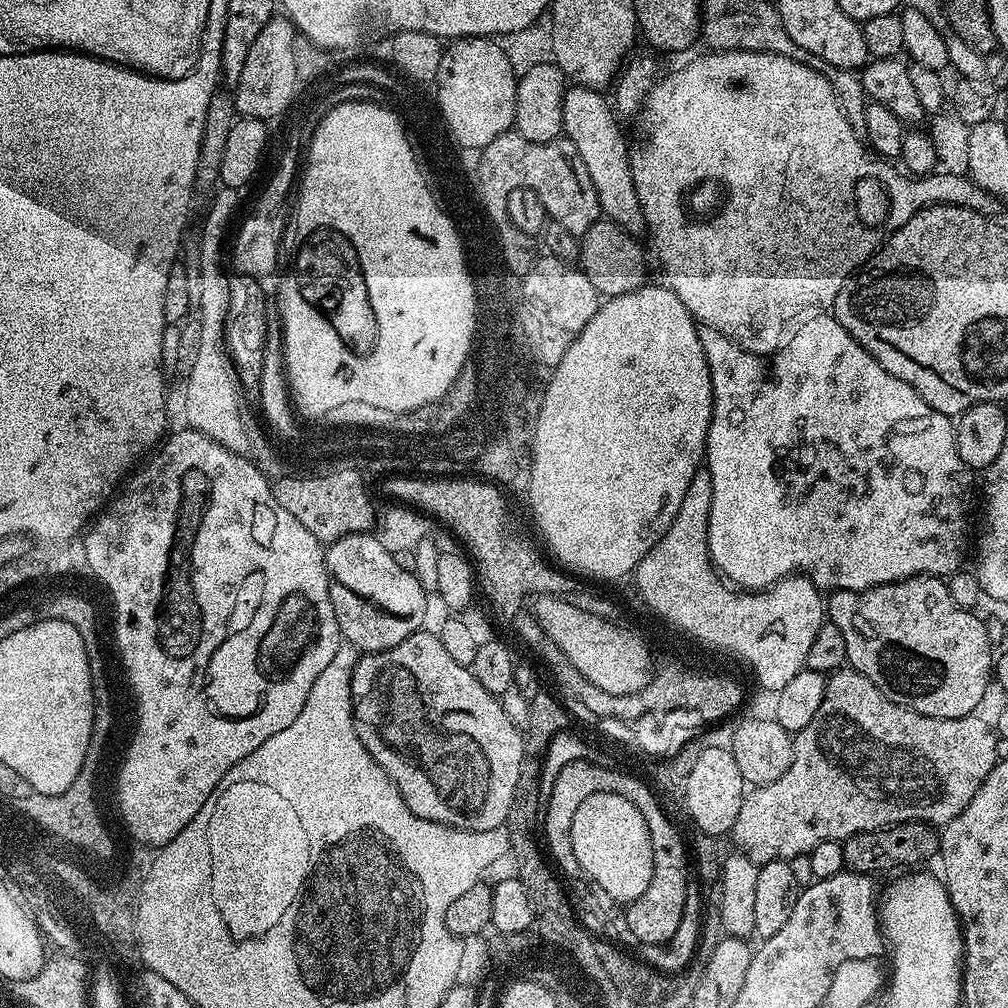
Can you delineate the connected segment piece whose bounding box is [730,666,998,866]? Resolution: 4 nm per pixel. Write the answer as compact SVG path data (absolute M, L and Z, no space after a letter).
M845 666L827 677L822 706L818 706L818 714L814 714L810 726L806 726L802 731L795 733L792 742L790 770L786 770L786 774L782 774L782 778L778 778L778 782L753 787L745 795L742 810L738 810L738 818L730 833L731 839L736 839L736 844L740 847L737 849L743 855L749 856L759 866L771 860L795 861L795 856L801 855L800 857L803 857L811 852L814 846L818 846L818 842L826 842L827 840L843 842L848 836L853 836L859 832L890 828L894 824L909 824L911 820L927 822L933 826L948 824L958 814L962 814L962 810L966 810L966 806L972 801L976 791L998 763L998 755L996 756L998 737L993 725L989 721L987 724L986 721L979 720L978 717L979 715L973 714L957 720L943 720L933 716L923 716L912 708L905 708L892 700L888 700L886 694L882 694L882 690L878 690L878 686L874 686L874 682L870 682L870 678L866 678L851 666Z

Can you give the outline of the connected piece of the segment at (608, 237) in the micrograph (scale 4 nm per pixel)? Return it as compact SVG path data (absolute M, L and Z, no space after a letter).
M607 218L595 220L590 230L586 230L586 234L579 237L579 267L601 297L630 294L645 287L644 275L648 272L648 260L644 257L643 246L636 240L639 239L633 233L619 228L613 220Z

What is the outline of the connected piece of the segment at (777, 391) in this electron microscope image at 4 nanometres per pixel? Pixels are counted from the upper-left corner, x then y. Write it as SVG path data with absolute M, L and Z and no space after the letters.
M821 314L804 320L800 326L801 328L792 337L789 335L780 347L769 355L772 356L769 360L764 356L755 356L754 353L747 352L744 349L747 347L741 346L730 336L722 335L718 330L706 327L699 329L702 354L706 354L706 366L710 370L710 382L712 383L712 417L710 418L706 441L706 471L710 474L710 482L712 483L712 509L708 512L708 555L712 557L713 568L729 585L740 590L767 590L773 584L779 584L786 576L803 574L821 590L850 590L851 592L865 592L867 588L877 588L880 584L893 584L899 580L909 580L911 576L948 578L953 573L961 571L963 564L960 563L964 560L964 547L968 544L968 499L971 498L972 492L968 489L969 469L964 467L962 458L956 449L956 433L953 421L938 410L934 410L909 384L894 378L894 374L882 370L882 366L878 366L875 358L840 325L835 316Z

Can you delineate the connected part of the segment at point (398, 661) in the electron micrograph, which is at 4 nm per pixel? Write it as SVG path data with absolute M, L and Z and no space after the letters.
M428 630L415 632L404 642L398 642L385 652L369 652L361 655L356 661L356 669L352 675L352 726L355 728L362 746L366 746L368 753L386 770L386 774L394 782L394 786L402 794L406 806L418 818L438 824L448 824L451 828L462 828L465 832L485 832L495 830L505 823L510 811L510 804L514 799L514 786L517 785L519 767L525 761L524 737L521 729L512 724L510 718L503 712L499 699L491 696L482 687L482 682L474 678L471 668L458 666L446 649L442 646L439 635L428 633Z

